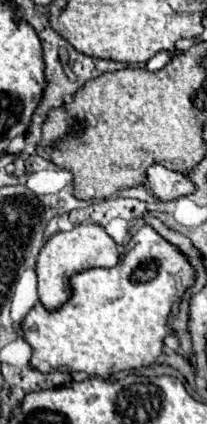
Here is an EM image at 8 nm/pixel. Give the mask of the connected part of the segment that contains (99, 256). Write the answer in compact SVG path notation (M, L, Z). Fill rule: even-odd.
M78 224L70 232L58 232L54 234L44 248L40 250L36 272L38 272L38 296L42 306L48 312L58 310L70 296L70 278L78 272L84 272L88 268L112 268L120 260L120 248L118 244L104 232L98 224Z

